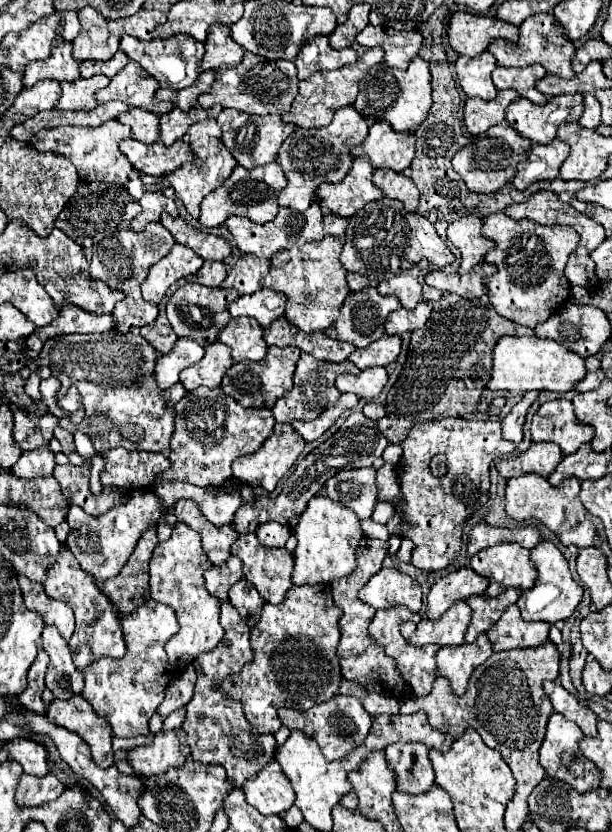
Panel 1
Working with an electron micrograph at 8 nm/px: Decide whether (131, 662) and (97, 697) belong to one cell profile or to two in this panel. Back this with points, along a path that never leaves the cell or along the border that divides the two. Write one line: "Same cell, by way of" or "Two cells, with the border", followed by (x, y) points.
Same cell, by way of (111, 693), (103, 689)

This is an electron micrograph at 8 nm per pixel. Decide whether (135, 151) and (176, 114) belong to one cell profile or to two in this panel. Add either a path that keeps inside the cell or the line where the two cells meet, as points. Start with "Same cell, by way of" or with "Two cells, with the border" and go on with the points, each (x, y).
Two cells, with the border (159, 141), (165, 144), (165, 146), (168, 146), (173, 145), (177, 140), (182, 140), (185, 138)

